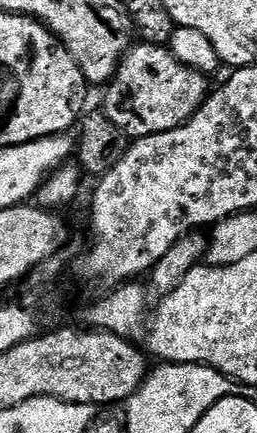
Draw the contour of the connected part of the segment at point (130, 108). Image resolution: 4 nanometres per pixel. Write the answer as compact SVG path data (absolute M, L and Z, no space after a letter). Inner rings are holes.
M134 44L131 45L122 63L118 66L118 71L114 73L114 77L105 87L107 90L104 111L108 120L116 128L122 130L130 140L147 138L150 134L168 132L190 121L208 97L206 82L208 82L207 75L180 64L180 60L176 60L176 56L170 53L166 46Z

